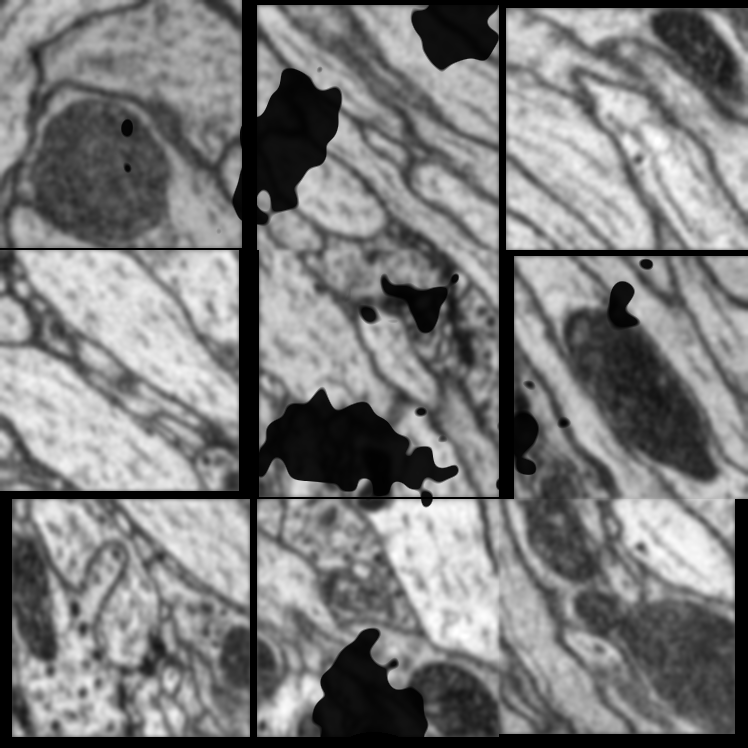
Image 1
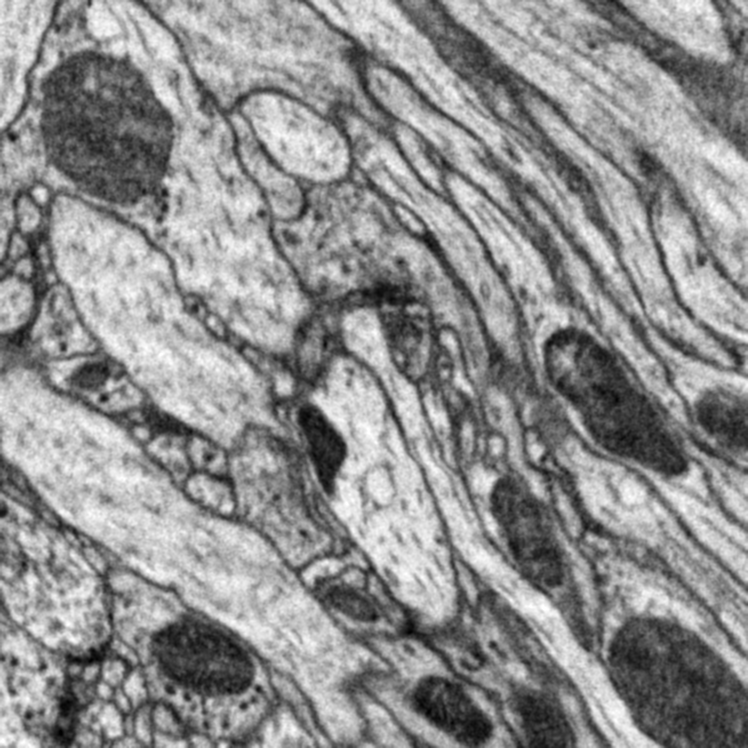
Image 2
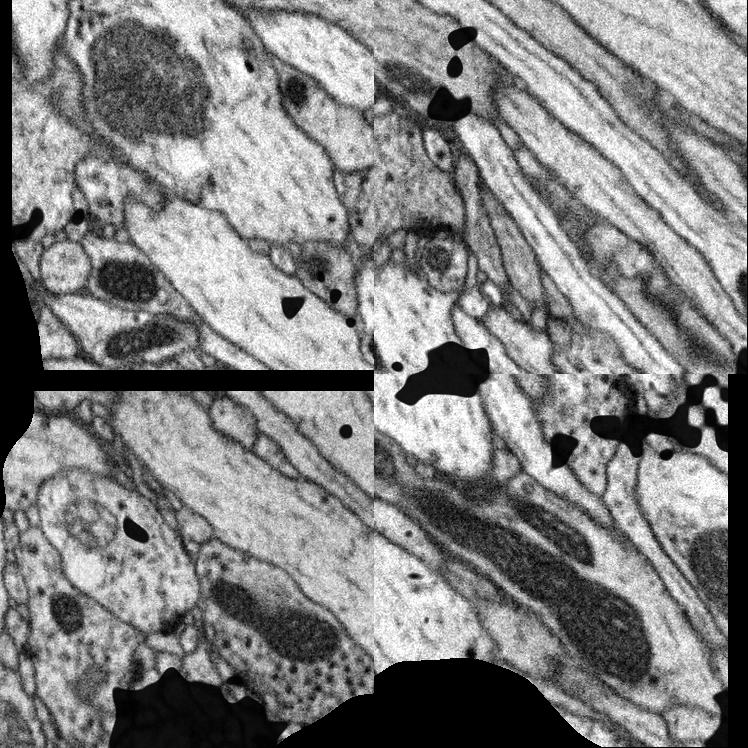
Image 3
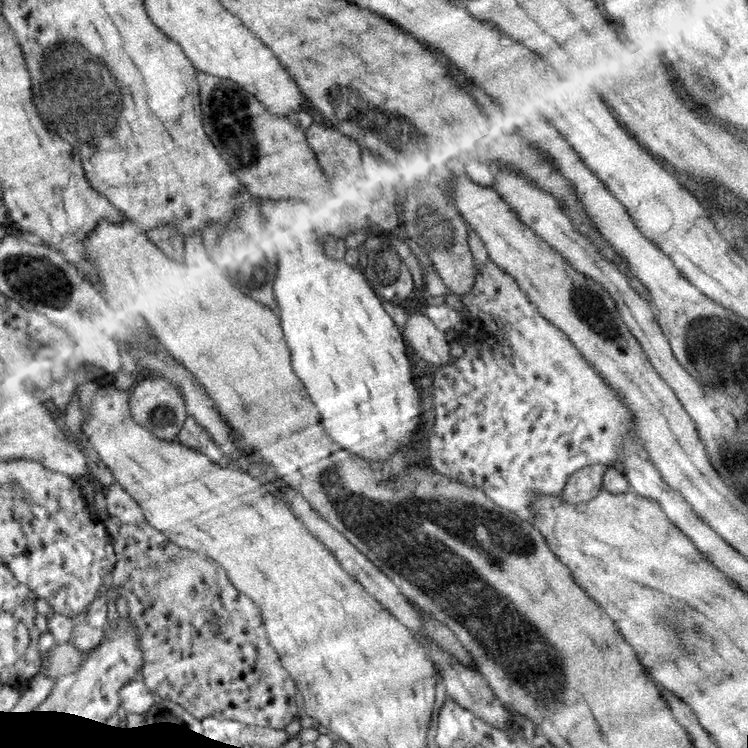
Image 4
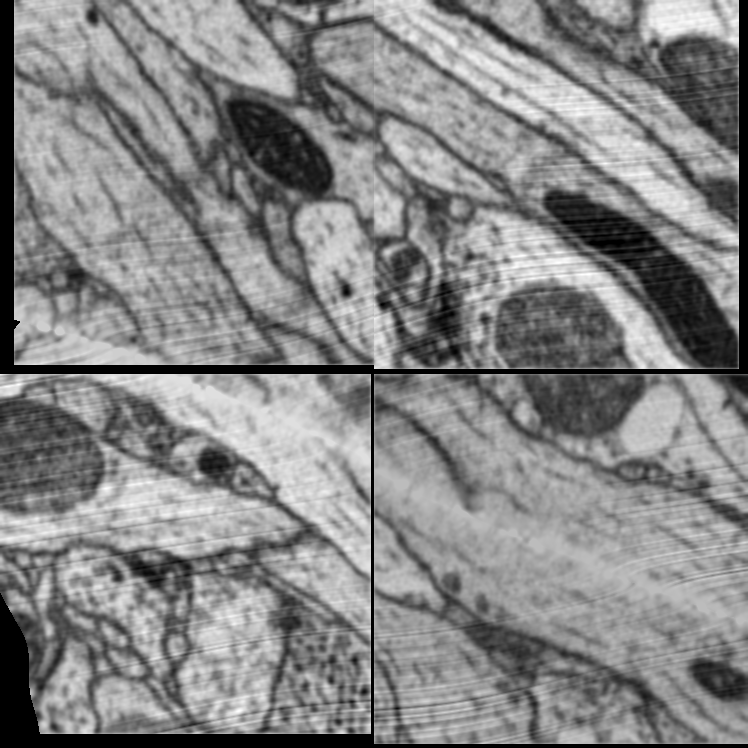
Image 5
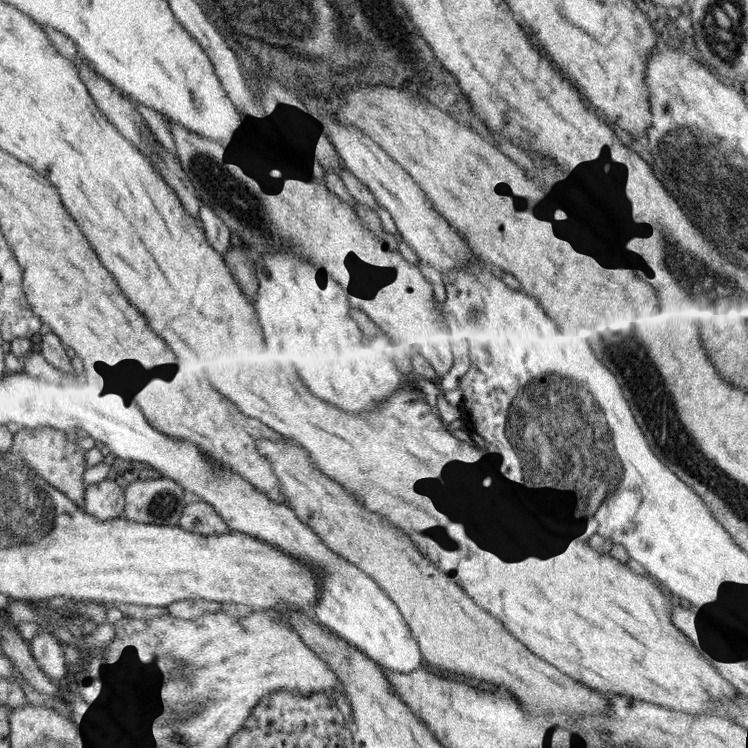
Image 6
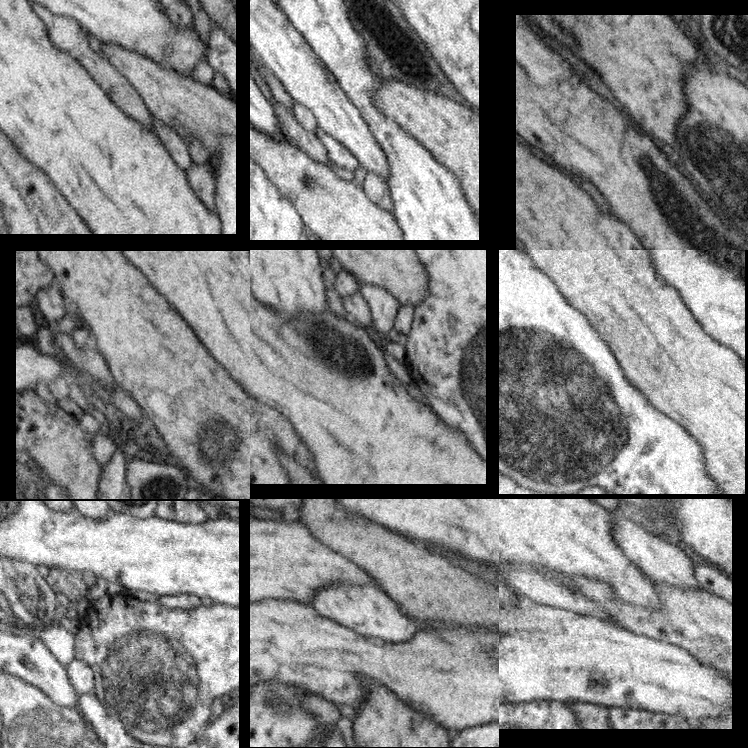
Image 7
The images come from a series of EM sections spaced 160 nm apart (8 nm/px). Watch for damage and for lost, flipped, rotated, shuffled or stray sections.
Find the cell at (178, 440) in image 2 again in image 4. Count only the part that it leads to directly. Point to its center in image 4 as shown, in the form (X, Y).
(157, 404)

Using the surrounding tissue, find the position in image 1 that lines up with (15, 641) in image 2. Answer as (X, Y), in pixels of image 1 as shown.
(76, 664)

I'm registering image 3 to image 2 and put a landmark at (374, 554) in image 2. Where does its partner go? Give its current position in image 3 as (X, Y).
(431, 478)

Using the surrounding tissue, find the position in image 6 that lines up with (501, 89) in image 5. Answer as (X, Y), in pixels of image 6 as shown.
(523, 175)

